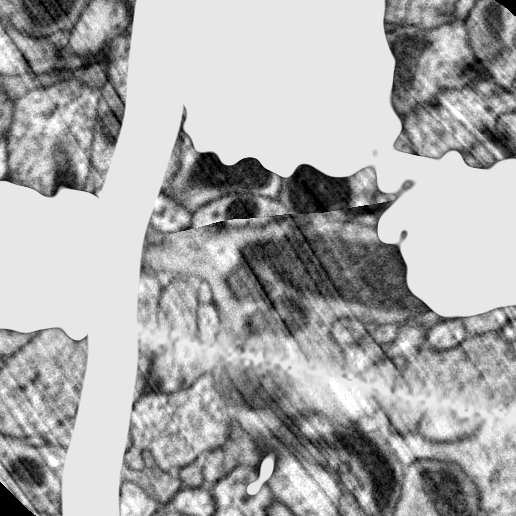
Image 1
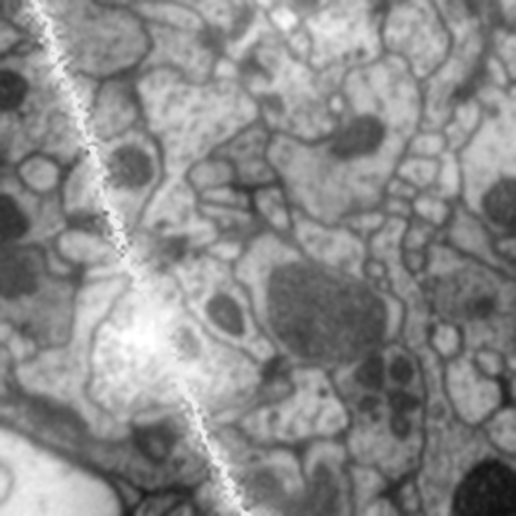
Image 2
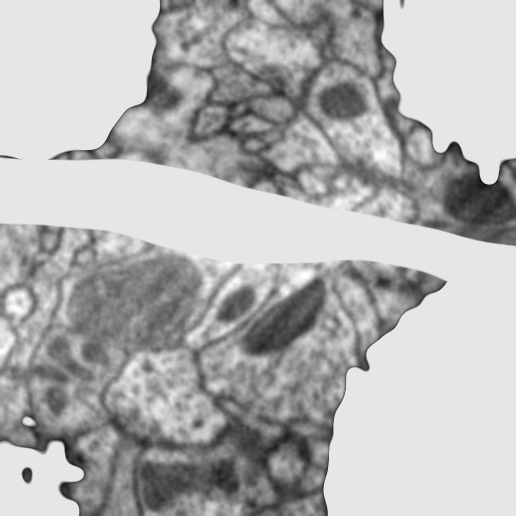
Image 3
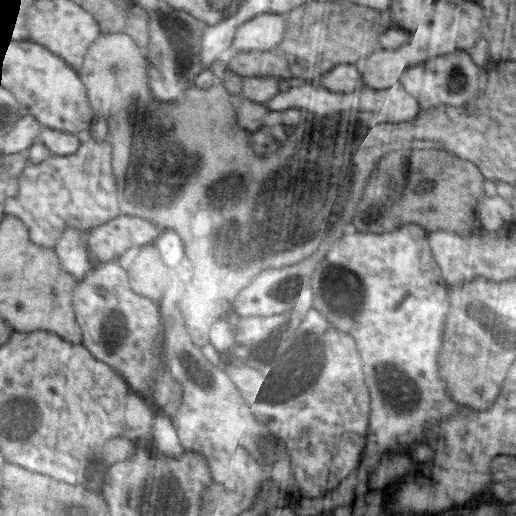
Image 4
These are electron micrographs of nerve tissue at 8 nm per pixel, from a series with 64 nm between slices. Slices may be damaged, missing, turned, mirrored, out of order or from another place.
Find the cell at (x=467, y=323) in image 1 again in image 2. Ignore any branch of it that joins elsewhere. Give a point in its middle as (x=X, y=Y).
(x=474, y=397)

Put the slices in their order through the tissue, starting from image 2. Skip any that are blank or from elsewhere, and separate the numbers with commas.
2, 3, 4, 1

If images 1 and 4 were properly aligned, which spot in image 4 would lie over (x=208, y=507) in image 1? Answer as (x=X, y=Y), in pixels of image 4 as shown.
(x=34, y=114)

